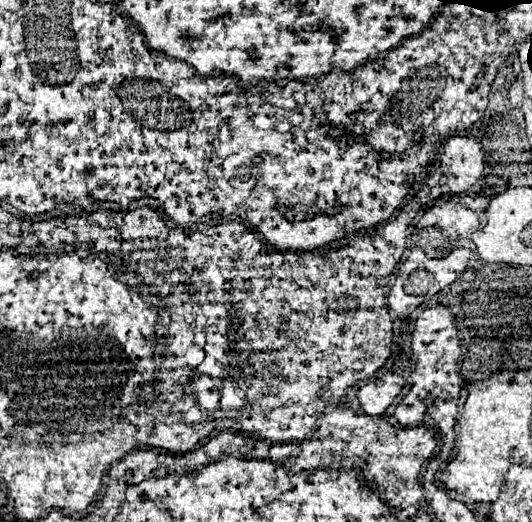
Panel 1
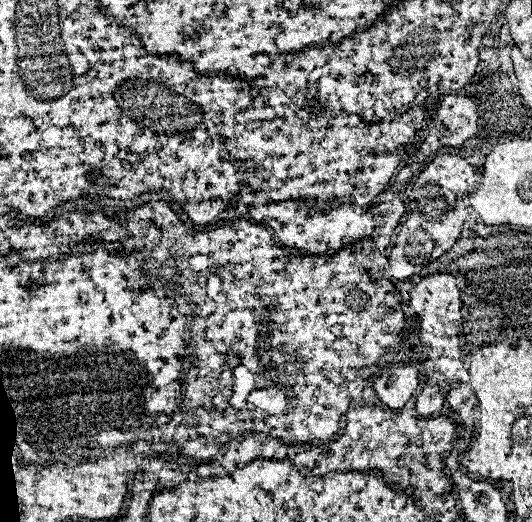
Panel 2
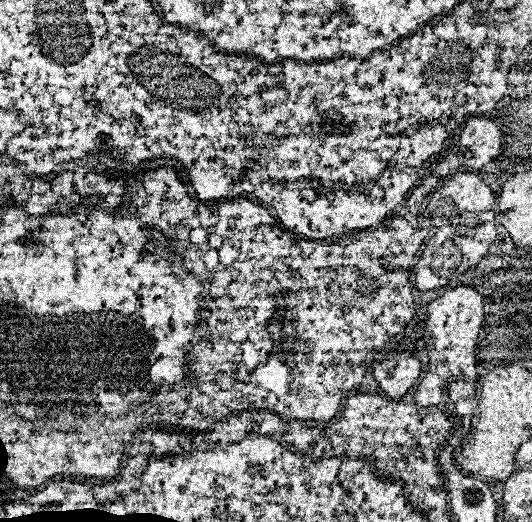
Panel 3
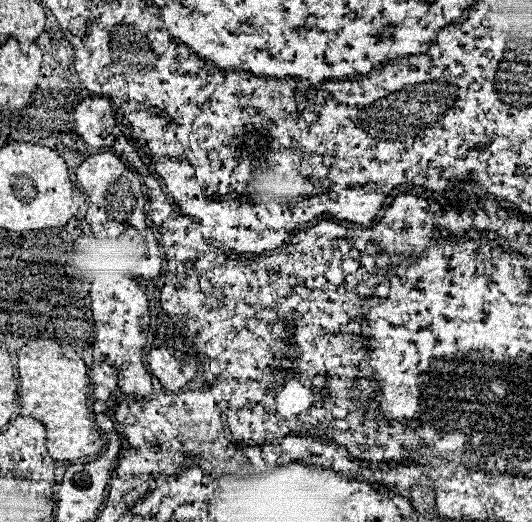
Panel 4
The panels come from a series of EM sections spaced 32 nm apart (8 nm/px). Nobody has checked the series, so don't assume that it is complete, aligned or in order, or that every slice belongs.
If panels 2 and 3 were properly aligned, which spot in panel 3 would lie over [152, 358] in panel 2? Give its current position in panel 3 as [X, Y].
[159, 324]

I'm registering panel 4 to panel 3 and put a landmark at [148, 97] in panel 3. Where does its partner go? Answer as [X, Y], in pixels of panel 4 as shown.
[431, 129]

